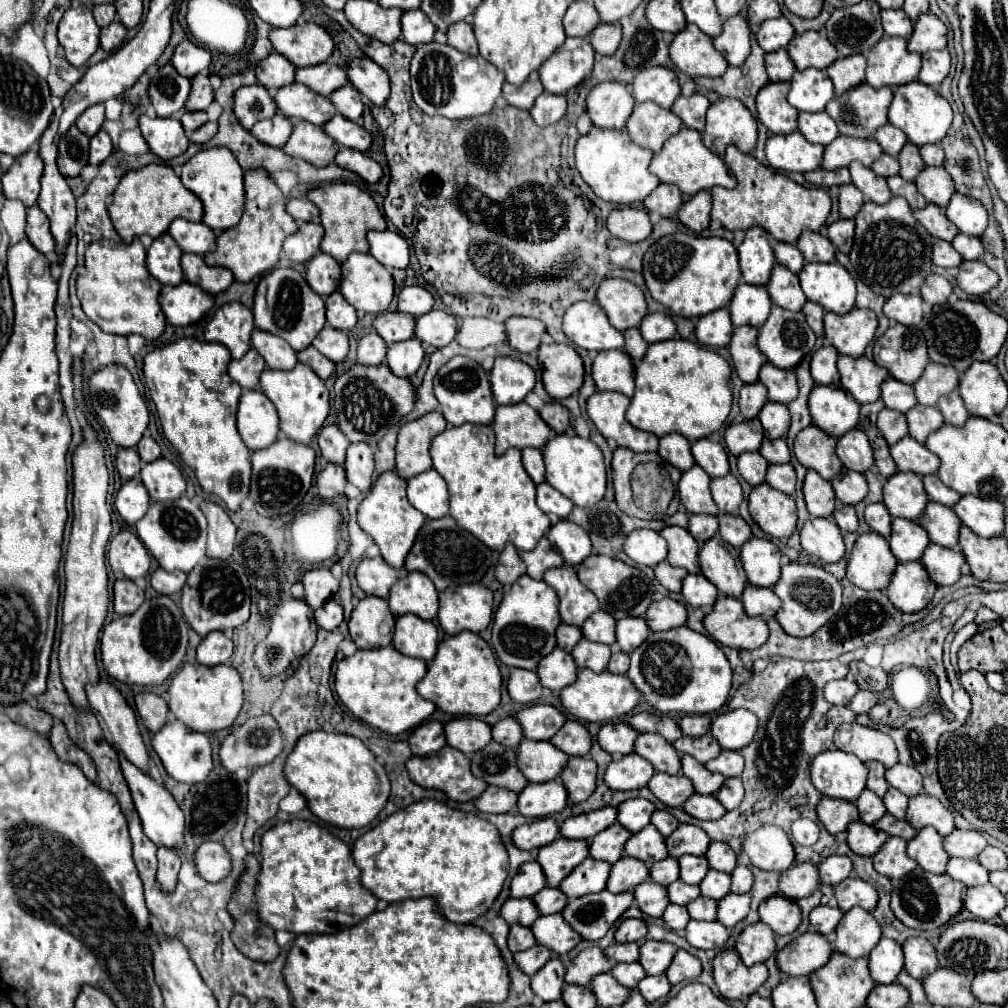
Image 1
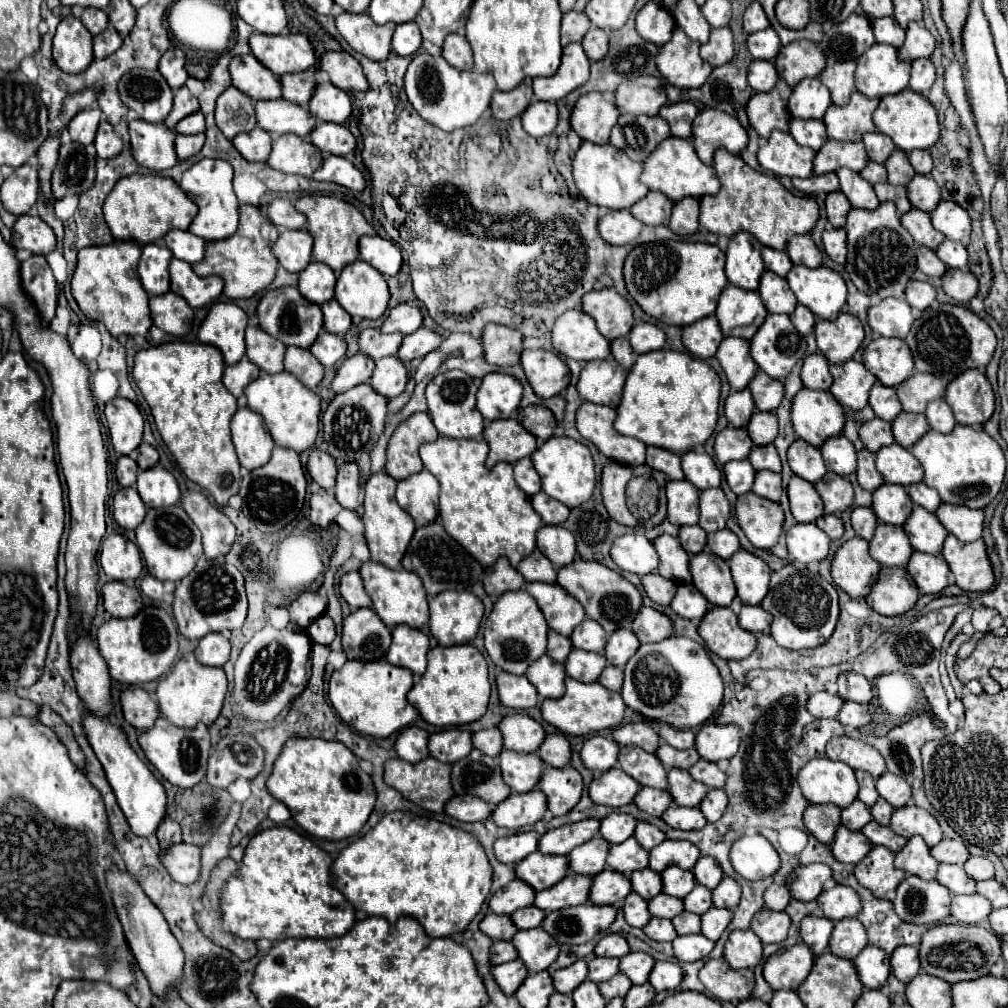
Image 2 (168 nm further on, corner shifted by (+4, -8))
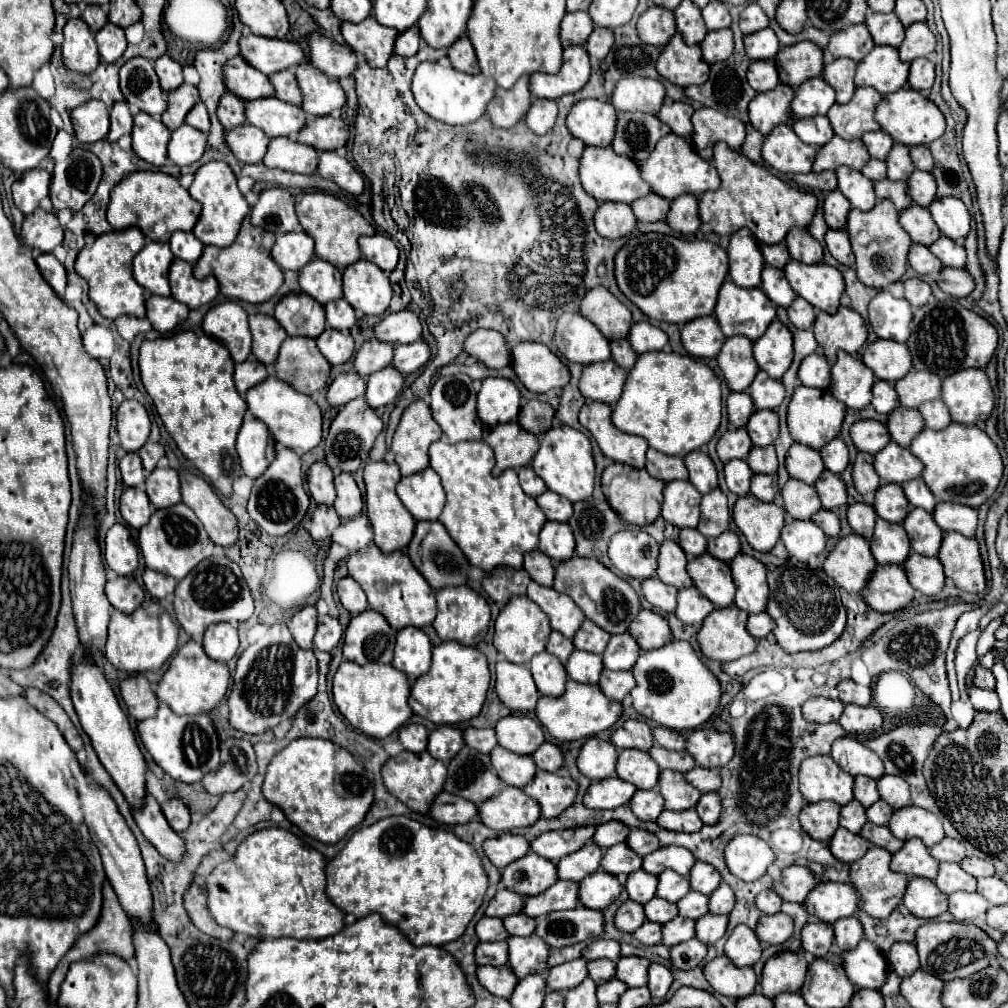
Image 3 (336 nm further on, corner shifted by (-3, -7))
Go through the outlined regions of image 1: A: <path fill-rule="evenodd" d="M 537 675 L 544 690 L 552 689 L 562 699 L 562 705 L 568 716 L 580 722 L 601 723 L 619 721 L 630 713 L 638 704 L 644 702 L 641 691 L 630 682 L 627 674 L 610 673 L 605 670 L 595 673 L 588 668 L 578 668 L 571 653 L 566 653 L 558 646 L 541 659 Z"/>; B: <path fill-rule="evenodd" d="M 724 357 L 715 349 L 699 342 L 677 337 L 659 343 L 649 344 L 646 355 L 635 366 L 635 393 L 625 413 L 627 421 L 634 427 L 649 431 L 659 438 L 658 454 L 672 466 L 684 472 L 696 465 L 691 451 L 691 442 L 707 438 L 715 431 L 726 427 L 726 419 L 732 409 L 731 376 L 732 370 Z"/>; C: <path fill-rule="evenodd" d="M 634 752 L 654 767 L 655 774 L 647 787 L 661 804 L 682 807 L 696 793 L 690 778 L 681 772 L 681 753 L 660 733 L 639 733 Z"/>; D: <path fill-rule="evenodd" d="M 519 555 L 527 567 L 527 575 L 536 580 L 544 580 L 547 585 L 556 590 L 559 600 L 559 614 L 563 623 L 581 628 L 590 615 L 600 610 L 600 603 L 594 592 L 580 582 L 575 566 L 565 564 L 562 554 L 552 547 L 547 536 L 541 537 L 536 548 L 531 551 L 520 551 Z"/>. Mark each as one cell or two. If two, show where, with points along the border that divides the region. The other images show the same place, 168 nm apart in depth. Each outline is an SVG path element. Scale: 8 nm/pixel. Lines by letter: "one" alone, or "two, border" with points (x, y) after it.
A: two, border (578, 668), (576, 678), (557, 694)
B: two, border (659, 438), (668, 432), (674, 431), (682, 434), (690, 442)
C: two, border (655, 772), (663, 771), (670, 774), (681, 772)
D: two, border (564, 564), (550, 568), (542, 576), (543, 579)

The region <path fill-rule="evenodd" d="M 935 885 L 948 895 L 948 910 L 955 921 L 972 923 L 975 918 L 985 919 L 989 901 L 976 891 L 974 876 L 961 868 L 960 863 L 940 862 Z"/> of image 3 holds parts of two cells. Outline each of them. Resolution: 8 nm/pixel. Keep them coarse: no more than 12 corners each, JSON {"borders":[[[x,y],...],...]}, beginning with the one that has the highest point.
{"borders":[[[940,862],[937,889],[946,895],[976,891],[960,863]],[[977,891],[948,895],[948,910],[955,921],[985,919],[989,901]]]}

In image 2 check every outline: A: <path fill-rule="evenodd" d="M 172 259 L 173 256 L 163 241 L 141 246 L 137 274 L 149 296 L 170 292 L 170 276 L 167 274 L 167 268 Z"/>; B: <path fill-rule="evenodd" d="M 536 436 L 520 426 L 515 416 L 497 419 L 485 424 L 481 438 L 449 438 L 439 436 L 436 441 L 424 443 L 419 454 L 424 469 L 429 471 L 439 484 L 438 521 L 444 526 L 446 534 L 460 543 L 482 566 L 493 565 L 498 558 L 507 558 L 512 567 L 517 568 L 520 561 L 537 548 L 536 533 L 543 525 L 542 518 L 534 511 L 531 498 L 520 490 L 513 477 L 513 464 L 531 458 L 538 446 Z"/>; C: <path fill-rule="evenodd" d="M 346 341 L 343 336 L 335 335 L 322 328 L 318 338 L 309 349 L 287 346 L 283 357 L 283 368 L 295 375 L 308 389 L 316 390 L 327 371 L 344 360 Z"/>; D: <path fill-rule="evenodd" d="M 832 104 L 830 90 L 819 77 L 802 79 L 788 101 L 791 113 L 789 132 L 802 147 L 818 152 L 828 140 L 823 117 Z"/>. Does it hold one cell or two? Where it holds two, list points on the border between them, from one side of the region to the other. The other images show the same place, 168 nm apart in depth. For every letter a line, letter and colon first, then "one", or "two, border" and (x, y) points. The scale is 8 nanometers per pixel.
A: one
B: two, border (481, 438), (488, 448), (484, 461), (488, 468), (501, 461), (512, 464)
C: two, border (309, 349), (317, 360), (326, 371)
D: two, border (791, 118), (819, 118), (822, 120)

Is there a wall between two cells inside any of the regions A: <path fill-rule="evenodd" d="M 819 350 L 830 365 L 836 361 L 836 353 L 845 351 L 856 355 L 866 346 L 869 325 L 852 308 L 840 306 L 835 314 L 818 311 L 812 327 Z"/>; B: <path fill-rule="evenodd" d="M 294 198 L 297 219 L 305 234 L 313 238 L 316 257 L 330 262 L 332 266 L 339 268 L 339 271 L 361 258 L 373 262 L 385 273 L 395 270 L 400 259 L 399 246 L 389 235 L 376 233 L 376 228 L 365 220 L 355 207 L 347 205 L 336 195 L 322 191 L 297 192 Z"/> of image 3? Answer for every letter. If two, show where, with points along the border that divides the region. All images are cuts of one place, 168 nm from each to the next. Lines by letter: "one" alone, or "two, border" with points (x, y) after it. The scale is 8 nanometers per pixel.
A: one
B: two, border (376, 233), (362, 235), (357, 240), (362, 257)

